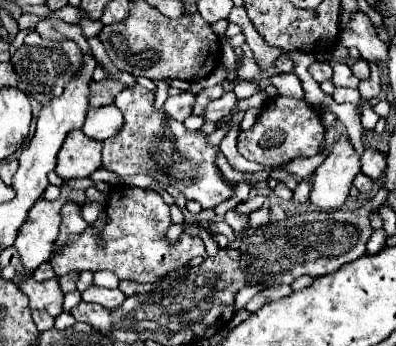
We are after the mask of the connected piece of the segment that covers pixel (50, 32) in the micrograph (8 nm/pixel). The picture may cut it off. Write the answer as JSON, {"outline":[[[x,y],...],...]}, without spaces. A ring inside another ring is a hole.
{"outline":[[[47,18],[47,20],[43,20],[43,22],[37,24],[35,32],[41,38],[47,38],[47,40],[57,40],[57,42],[61,42],[61,40],[73,40],[81,48],[83,54],[93,56],[89,44],[87,44],[87,40],[85,40],[85,36],[81,32],[81,26],[77,26],[77,24],[67,24],[67,22],[61,22],[61,20]]]}

